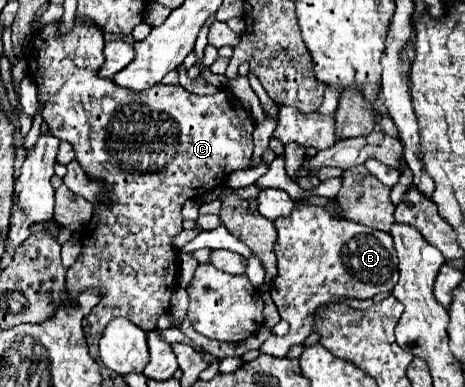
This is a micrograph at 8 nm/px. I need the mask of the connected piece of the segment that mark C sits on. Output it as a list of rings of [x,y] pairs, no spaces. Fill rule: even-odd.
[[[77,20],[75,22],[75,28],[71,34],[65,34],[65,36],[59,36],[57,34],[57,26],[59,24],[49,24],[43,28],[43,32],[39,32],[31,44],[29,44],[29,50],[27,50],[27,64],[29,64],[29,72],[33,74],[37,86],[39,86],[39,102],[43,102],[43,118],[45,122],[49,124],[51,128],[51,134],[59,136],[59,140],[65,140],[65,142],[71,142],[73,150],[75,150],[75,158],[77,162],[83,166],[83,170],[87,172],[87,176],[91,176],[91,180],[101,180],[101,184],[107,188],[107,196],[103,196],[103,200],[95,202],[93,204],[93,218],[89,222],[89,228],[87,228],[87,236],[83,238],[83,244],[81,244],[81,254],[79,258],[75,260],[75,264],[67,270],[67,298],[71,304],[75,304],[75,298],[87,290],[87,288],[95,288],[101,292],[101,302],[91,310],[91,314],[83,320],[83,332],[85,332],[85,342],[89,346],[89,354],[99,360],[99,340],[101,340],[101,334],[103,334],[103,328],[107,328],[107,324],[115,318],[115,316],[121,316],[121,314],[127,314],[127,318],[131,322],[135,322],[139,328],[143,328],[145,332],[151,332],[157,328],[157,318],[161,314],[165,314],[169,310],[169,302],[171,302],[171,294],[173,290],[177,288],[177,250],[173,248],[173,236],[181,232],[181,208],[185,204],[185,200],[189,198],[203,198],[203,192],[207,190],[215,190],[219,188],[227,176],[235,170],[245,170],[245,168],[251,168],[253,160],[253,120],[251,116],[247,114],[247,110],[235,100],[233,94],[225,90],[219,90],[217,94],[213,96],[199,96],[199,94],[191,94],[187,92],[183,86],[169,86],[169,84],[155,84],[153,88],[149,88],[147,92],[131,92],[129,88],[123,88],[123,86],[115,86],[111,78],[101,78],[99,76],[99,70],[105,62],[105,56],[103,56],[103,32],[95,26],[95,24],[89,24],[89,22],[81,22]]]

